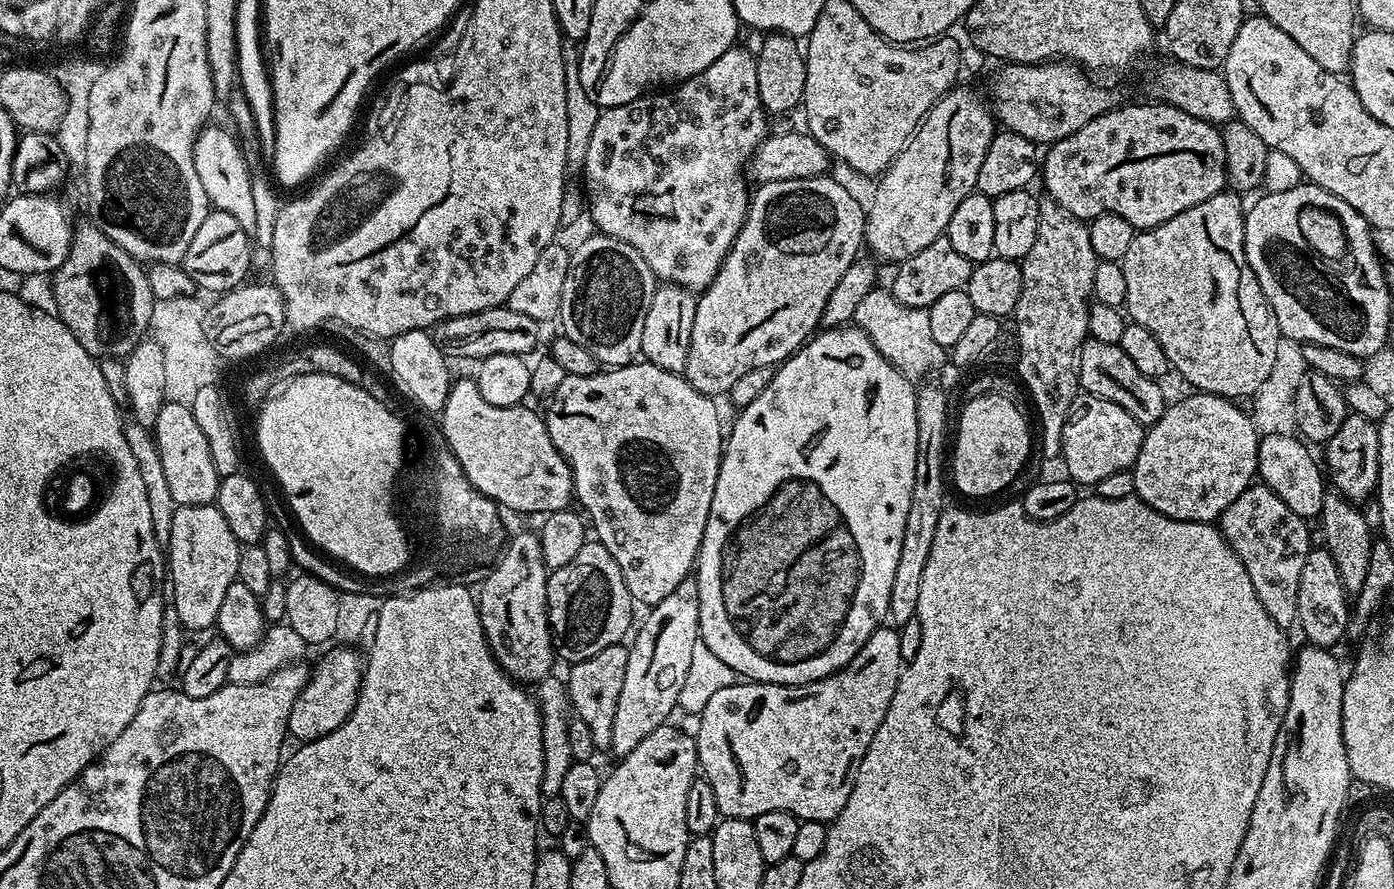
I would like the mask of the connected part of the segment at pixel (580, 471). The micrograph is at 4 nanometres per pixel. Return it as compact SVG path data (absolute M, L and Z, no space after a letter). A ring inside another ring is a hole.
M633 362L623 366L612 366L604 371L598 370L593 376L565 375L558 390L552 392L547 404L548 409L543 409L542 412L544 425L548 427L552 444L563 454L572 468L574 496L578 504L580 500L579 507L586 513L591 527L592 524L596 527L595 539L604 544L606 550L610 550L614 562L618 562L622 570L622 578L630 590L633 601L637 605L655 606L658 602L662 602L662 598L666 598L666 594L674 594L678 582L689 579L700 555L700 543L706 530L710 502L714 498L714 486L718 482L722 455L720 412L716 409L717 401L711 396L703 396L698 390L694 390L694 386L690 386L690 382L681 373L662 370L647 362Z

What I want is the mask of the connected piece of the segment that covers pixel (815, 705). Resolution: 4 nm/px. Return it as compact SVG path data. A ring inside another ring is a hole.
M877 627L876 631L870 634L870 638L862 646L862 650L858 650L858 654L854 654L852 661L845 668L834 673L833 676L827 676L809 684L737 682L726 686L726 690L718 690L718 694L714 694L714 698L710 698L710 702L706 702L706 710L698 713L700 725L697 726L696 732L694 731L696 758L703 779L708 780L712 788L744 788L744 796L752 796L752 800L754 800L754 792L756 792L756 816L752 812L740 812L740 804L718 804L721 817L730 820L753 821L757 816L762 815L762 806L764 806L764 809L768 812L770 810L792 812L800 820L831 822L836 819L836 816L842 810L842 806L846 806L846 798L850 798L850 790L854 786L854 778L858 774L858 766L862 762L870 742L874 742L874 734L878 734L878 726L882 726L882 718L886 718L886 710L890 710L890 698L894 698L894 690L898 686L902 671L902 661L900 659L900 651L898 650L899 637L900 633L895 627Z

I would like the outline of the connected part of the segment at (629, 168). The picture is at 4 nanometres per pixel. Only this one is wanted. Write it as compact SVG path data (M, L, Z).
M733 46L722 54L702 74L691 76L682 84L677 84L671 89L667 96L667 91L660 90L655 94L645 94L639 96L634 102L626 102L622 106L603 109L598 118L598 126L594 126L594 135L590 138L590 150L586 150L584 159L584 170L582 173L582 188L586 193L586 212L592 215L592 220L596 223L595 231L605 236L613 236L638 250L642 254L642 259L646 261L646 266L656 275L657 281L667 282L677 288L684 288L691 294L701 294L708 291L708 287L714 282L720 268L724 265L724 260L728 257L728 252L732 249L732 244L738 238L738 234L744 225L744 219L748 217L748 207L750 205L750 188L744 181L744 163L751 161L755 157L757 149L764 143L769 135L769 117L766 115L763 104L760 102L758 92L758 70L756 69L756 57L752 52L748 53L741 46Z

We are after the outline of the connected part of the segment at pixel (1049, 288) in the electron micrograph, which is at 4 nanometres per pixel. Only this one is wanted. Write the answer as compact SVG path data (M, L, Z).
M1051 198L1041 199L1038 238L1034 238L1030 254L1026 254L1020 264L1022 290L1016 303L1014 321L1016 320L1016 336L1020 339L1020 361L1016 364L1017 370L1020 371L1018 380L1026 389L1027 395L1029 392L1036 403L1036 412L1040 415L1040 428L1044 431L1044 456L1048 460L1061 459L1060 439L1064 433L1064 423L1080 388L1080 348L1083 347L1084 341L1089 339L1088 312L1090 301L1093 299L1092 287L1097 263L1094 246L1090 246L1088 224L1059 208Z

